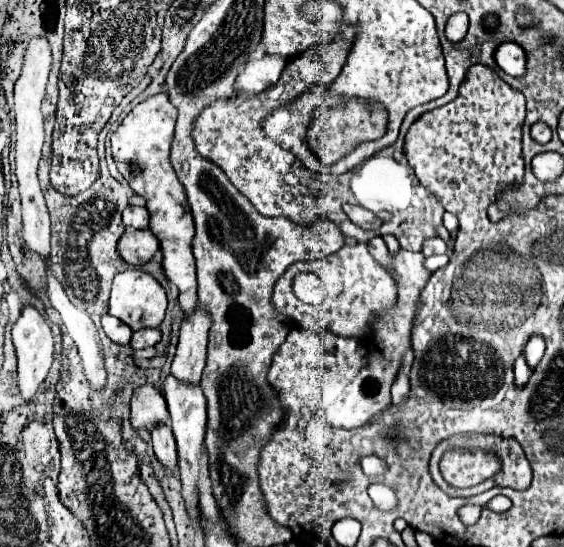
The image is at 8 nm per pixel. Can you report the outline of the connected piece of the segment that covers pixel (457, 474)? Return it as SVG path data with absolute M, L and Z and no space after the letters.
M481 450L447 452L441 460L443 478L457 488L467 488L483 482L499 470L499 460Z

